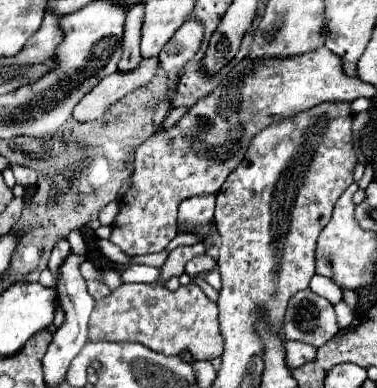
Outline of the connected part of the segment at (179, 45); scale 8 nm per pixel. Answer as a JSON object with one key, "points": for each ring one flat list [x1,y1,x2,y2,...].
{"points":[[187,20,175,36,165,44,165,48,159,54,161,66,169,74,169,80,179,78,179,70,197,54,197,48,201,46,205,28,197,20]]}

